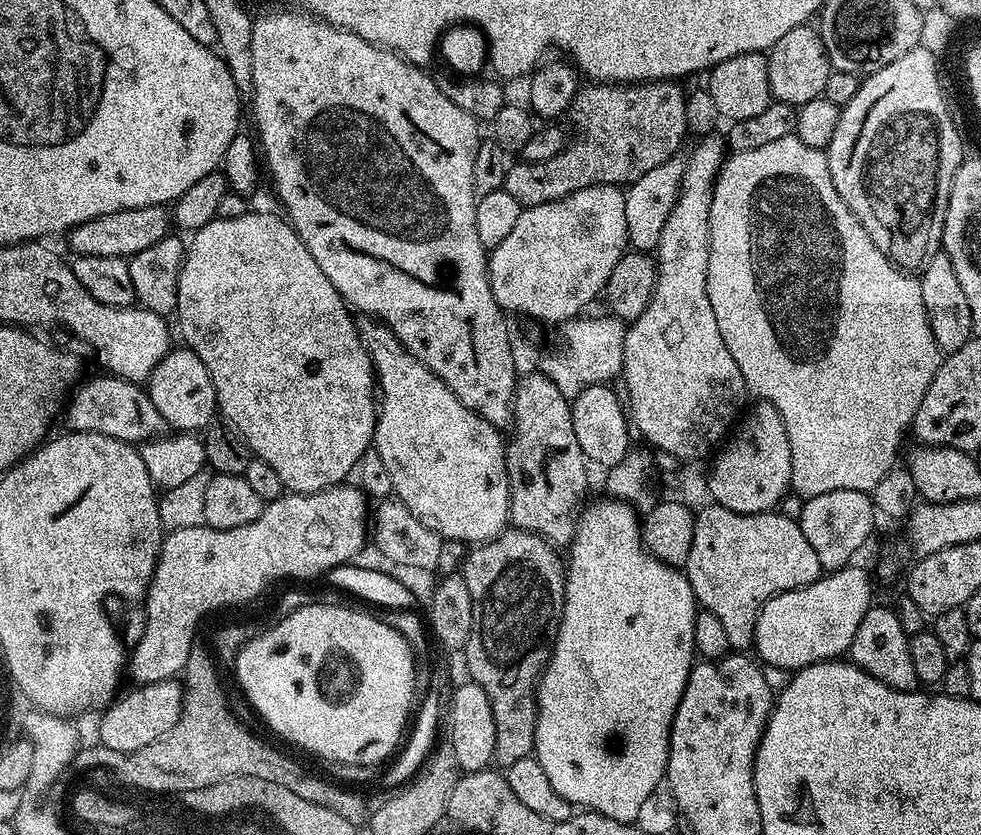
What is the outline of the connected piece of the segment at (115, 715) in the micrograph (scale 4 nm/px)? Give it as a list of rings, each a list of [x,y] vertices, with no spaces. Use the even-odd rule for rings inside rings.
[[[179,679],[142,684],[131,690],[129,696],[121,695],[103,709],[98,740],[111,752],[133,752],[150,746],[150,742],[162,738],[176,725],[184,709],[184,689]]]

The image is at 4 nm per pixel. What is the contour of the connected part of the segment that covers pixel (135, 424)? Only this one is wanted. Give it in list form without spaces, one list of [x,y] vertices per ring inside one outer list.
[[[99,375],[93,380],[86,381],[85,379],[71,393],[66,404],[66,412],[68,408],[67,427],[71,431],[101,432],[110,438],[118,438],[133,446],[140,446],[157,437],[163,437],[169,431],[167,422],[162,418],[162,414],[158,414],[154,402],[150,402],[147,391],[141,385],[131,384],[130,381],[123,380],[120,376]]]

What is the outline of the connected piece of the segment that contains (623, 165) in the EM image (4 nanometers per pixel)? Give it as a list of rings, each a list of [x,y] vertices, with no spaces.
[[[653,80],[643,84],[613,84],[611,82],[588,82],[577,91],[575,98],[572,100],[572,107],[568,109],[567,119],[572,119],[571,131],[574,135],[565,144],[564,148],[554,158],[550,158],[546,162],[538,162],[537,164],[525,164],[523,162],[517,163],[518,166],[509,167],[506,178],[504,179],[503,191],[506,194],[511,194],[515,200],[520,204],[521,209],[533,208],[539,204],[545,204],[551,200],[558,198],[566,198],[574,190],[582,190],[586,186],[594,186],[595,184],[615,184],[617,186],[625,186],[624,184],[636,184],[640,182],[642,174],[647,172],[655,173],[656,167],[659,164],[664,164],[676,151],[680,148],[680,143],[684,140],[684,135],[688,132],[688,104],[684,101],[684,92],[679,87],[679,83],[671,80]]]

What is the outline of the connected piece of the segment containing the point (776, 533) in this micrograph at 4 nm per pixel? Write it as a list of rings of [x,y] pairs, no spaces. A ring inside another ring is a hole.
[[[713,503],[712,508],[704,508],[695,513],[694,538],[690,542],[690,554],[686,565],[686,575],[696,595],[697,605],[703,611],[715,614],[726,629],[728,647],[732,650],[748,650],[753,647],[752,639],[756,629],[756,619],[762,606],[771,596],[801,588],[819,580],[822,575],[822,561],[814,546],[806,540],[799,523],[783,511],[773,510],[762,513],[735,513]]]

